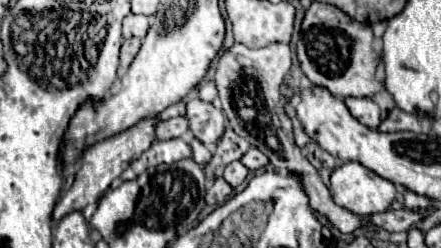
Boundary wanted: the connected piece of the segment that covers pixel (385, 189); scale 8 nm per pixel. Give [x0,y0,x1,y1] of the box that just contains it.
[331,162,395,216]

